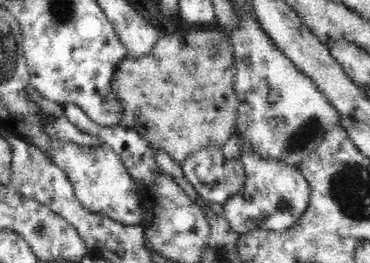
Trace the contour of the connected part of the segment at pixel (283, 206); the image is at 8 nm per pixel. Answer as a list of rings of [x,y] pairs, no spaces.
[[[246,140],[242,148],[238,159],[244,164],[244,185],[223,204],[223,215],[230,227],[241,234],[259,229],[283,232],[291,228],[303,216],[310,199],[310,186],[303,173],[291,164],[261,157],[249,150],[251,145]]]

